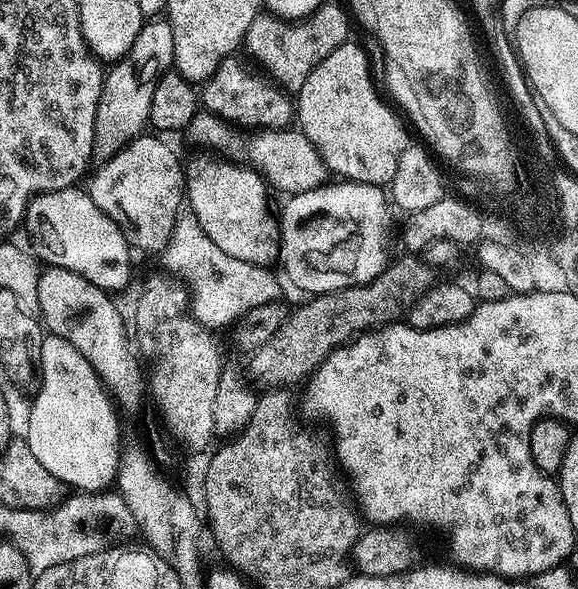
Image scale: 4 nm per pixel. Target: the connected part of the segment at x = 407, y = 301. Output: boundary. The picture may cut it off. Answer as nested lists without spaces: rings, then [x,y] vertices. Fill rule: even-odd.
[[[404,255],[390,262],[387,268],[364,285],[338,289],[332,293],[320,293],[310,298],[308,305],[291,309],[283,325],[260,349],[250,354],[246,376],[259,391],[275,391],[302,382],[340,345],[359,336],[360,333],[398,322],[426,289],[433,284],[433,269],[415,255]]]

